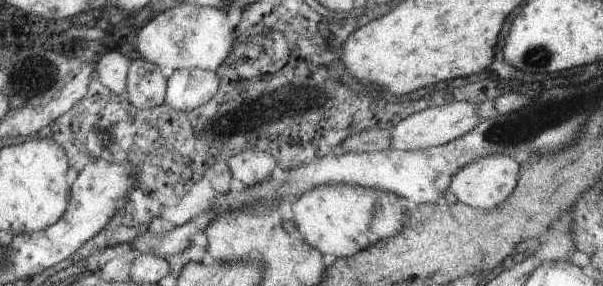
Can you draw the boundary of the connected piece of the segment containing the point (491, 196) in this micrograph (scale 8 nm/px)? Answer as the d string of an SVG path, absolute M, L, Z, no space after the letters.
M485 156L460 168L455 176L451 177L449 190L455 194L457 200L473 208L491 210L505 202L518 186L520 164L509 156Z

